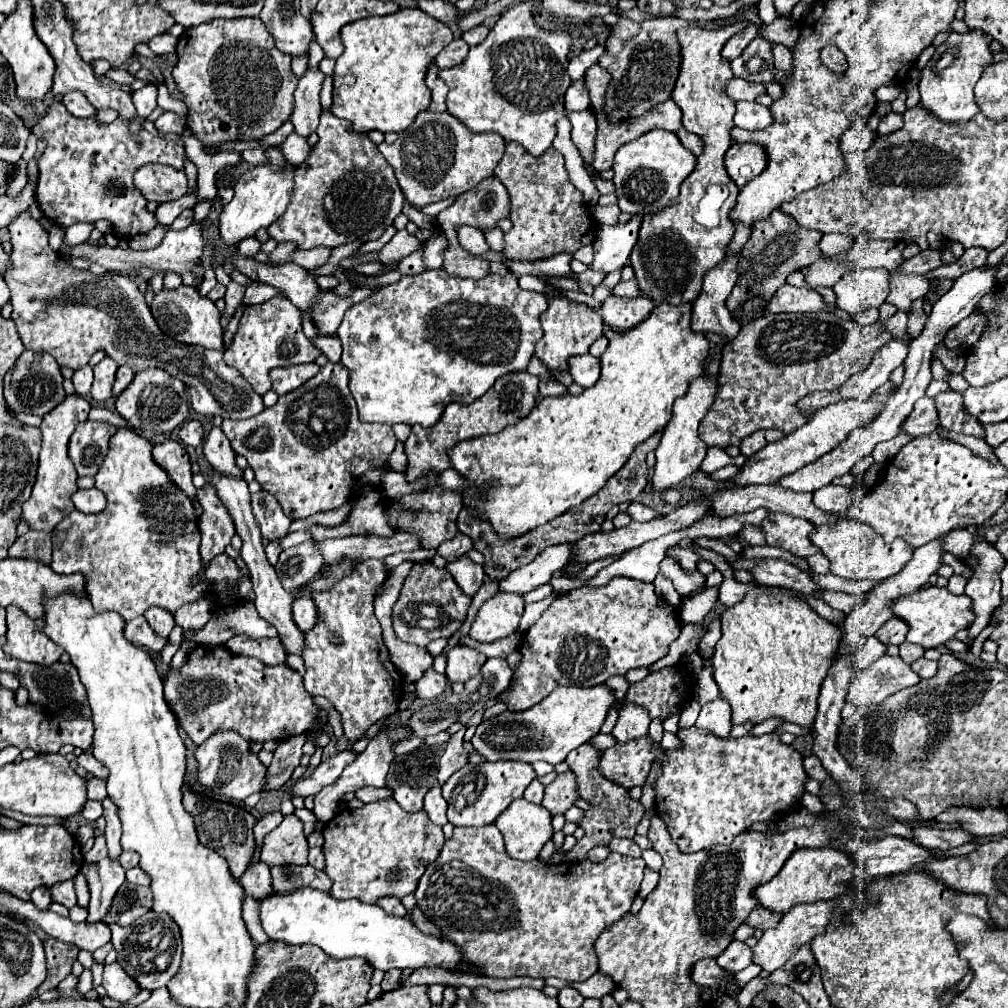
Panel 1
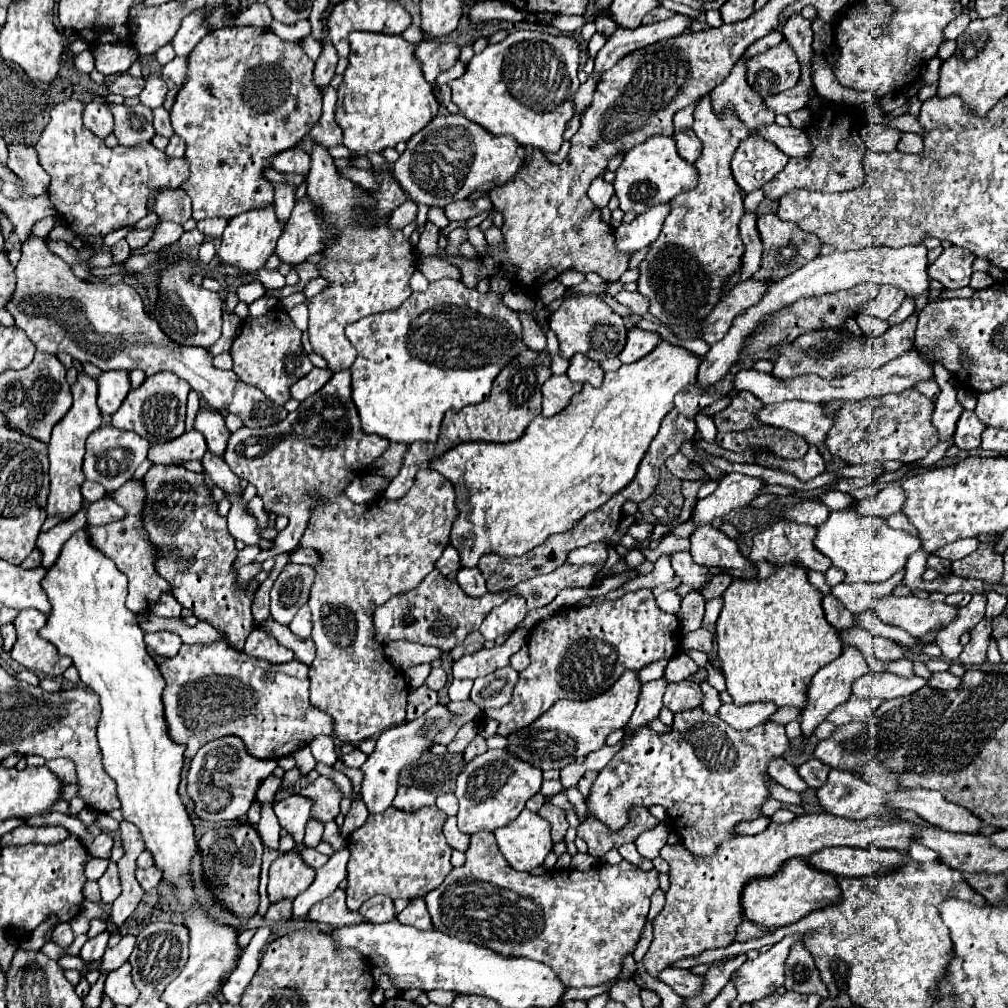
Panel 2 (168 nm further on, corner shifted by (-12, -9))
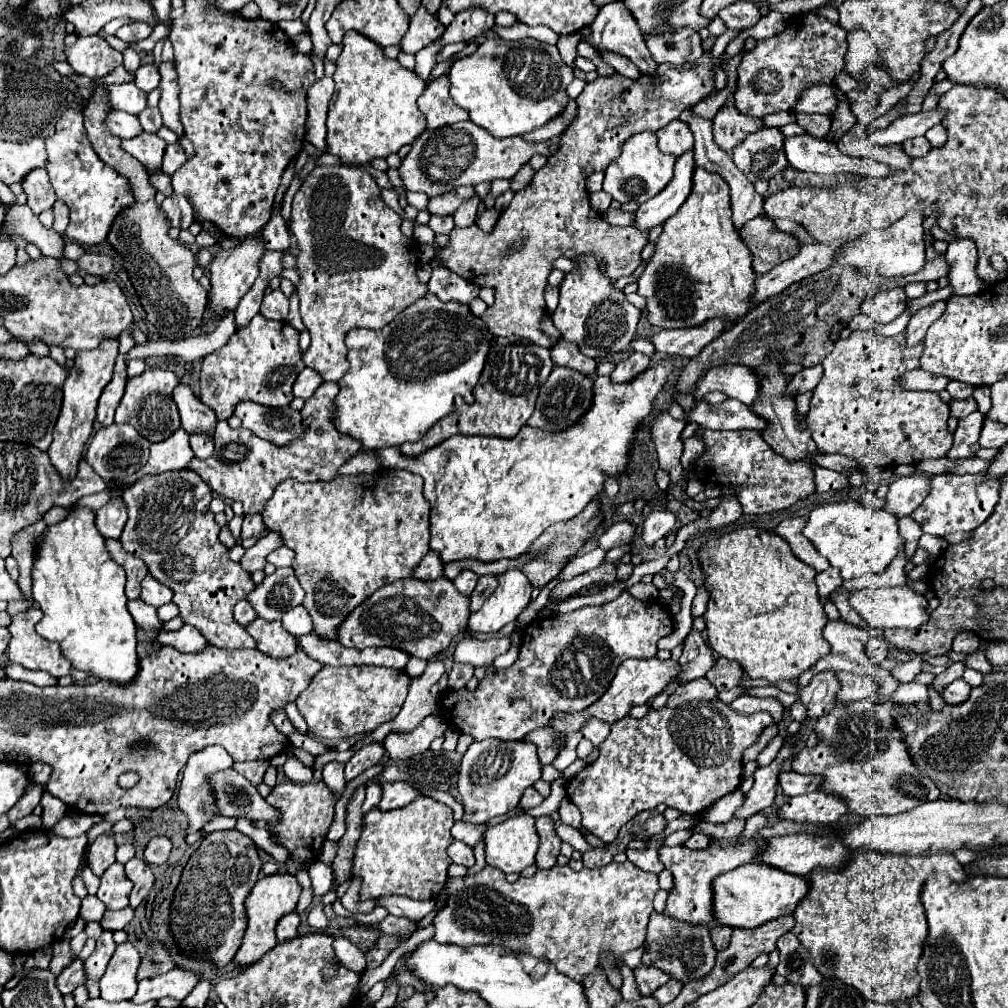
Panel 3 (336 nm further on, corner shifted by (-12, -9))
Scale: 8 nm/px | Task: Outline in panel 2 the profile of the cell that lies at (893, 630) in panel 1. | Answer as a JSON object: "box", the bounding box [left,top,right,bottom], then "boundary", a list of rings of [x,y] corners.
{"box":[873,637,905,661],"boundary":[[[873,637],[873,647],[875,647],[875,657],[879,661],[895,661],[895,659],[903,659],[905,649],[885,637]]]}

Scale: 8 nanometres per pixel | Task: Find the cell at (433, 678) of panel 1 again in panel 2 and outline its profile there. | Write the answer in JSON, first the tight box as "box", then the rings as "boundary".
{"box":[425,669,447,691],"boundary":[[[433,669],[431,675],[429,675],[427,681],[425,681],[425,685],[427,685],[429,689],[433,689],[433,691],[439,691],[445,683],[447,683],[447,675],[445,675],[443,669]]]}

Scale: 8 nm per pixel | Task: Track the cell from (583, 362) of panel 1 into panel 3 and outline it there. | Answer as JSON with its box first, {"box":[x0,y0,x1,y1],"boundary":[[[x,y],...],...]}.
{"box":[551,341,597,375],"boundary":[[[557,341],[553,347],[551,347],[551,359],[557,363],[557,365],[563,365],[563,367],[569,367],[569,369],[575,369],[575,371],[581,371],[585,375],[593,375],[595,373],[595,367],[597,367],[597,361],[583,355],[575,343],[569,343],[569,341]]]}

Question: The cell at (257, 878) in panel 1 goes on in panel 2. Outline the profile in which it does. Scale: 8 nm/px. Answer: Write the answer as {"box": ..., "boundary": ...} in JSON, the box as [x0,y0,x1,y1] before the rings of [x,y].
{"box":[265,899,293,921],"boundary":[[[289,899],[275,901],[273,905],[269,905],[269,911],[267,911],[265,919],[273,919],[273,921],[289,919],[291,917],[291,905],[293,905],[293,901],[289,901]]]}

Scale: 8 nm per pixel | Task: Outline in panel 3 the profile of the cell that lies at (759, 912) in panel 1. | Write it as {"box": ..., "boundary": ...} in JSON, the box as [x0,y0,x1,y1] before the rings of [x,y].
{"box":[711,925,733,951],"boundary":[[[727,925],[711,927],[711,941],[713,941],[717,951],[721,951],[721,949],[725,949],[725,945],[729,945],[731,931],[733,931],[733,927],[727,927]]]}

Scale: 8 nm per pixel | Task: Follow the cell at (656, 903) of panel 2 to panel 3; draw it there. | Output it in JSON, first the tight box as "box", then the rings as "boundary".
{"box":[643,913,717,985],"boundary":[[[653,913],[647,927],[647,939],[643,943],[643,963],[653,965],[659,971],[667,973],[671,979],[681,981],[683,985],[689,981],[703,979],[715,965],[717,951],[709,941],[709,929],[703,925],[689,925],[687,921],[673,919],[665,913]]]}

